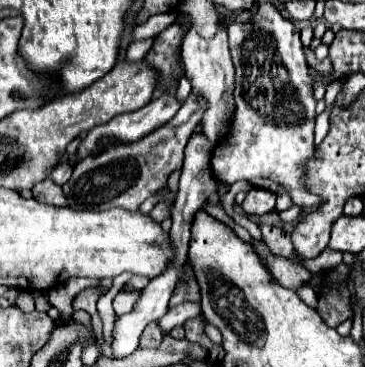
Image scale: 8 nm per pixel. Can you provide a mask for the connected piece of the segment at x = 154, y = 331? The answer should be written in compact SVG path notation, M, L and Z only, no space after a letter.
M151 323L151 325L143 331L139 347L157 347L157 345L161 343L161 339L163 339L163 331L157 327L157 323Z

